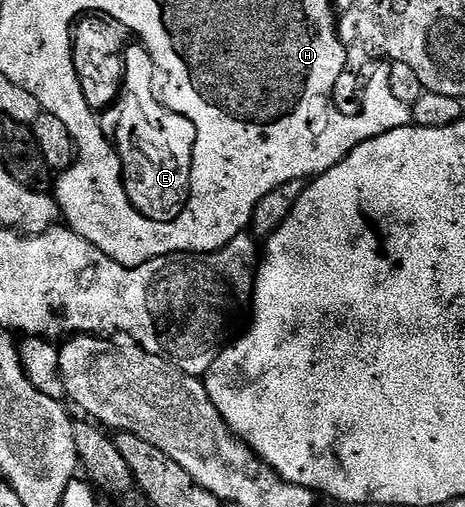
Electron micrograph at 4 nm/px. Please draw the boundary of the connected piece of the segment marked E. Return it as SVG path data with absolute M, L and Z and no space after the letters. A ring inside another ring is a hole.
M136 39L127 44L124 53L124 86L120 88L120 98L103 112L102 122L104 132L111 138L113 147L116 148L120 163L124 167L124 188L128 194L128 200L150 221L170 223L181 211L186 209L188 201L192 199L192 165L194 159L190 155L190 145L194 139L194 133L198 133L198 125L188 121L188 115L178 115L178 110L170 103L164 101L162 91L162 68L148 42Z

